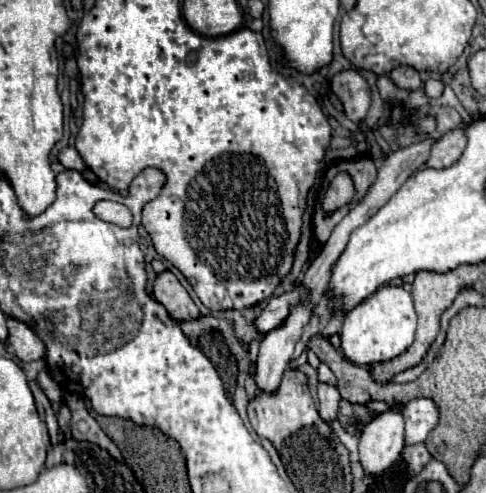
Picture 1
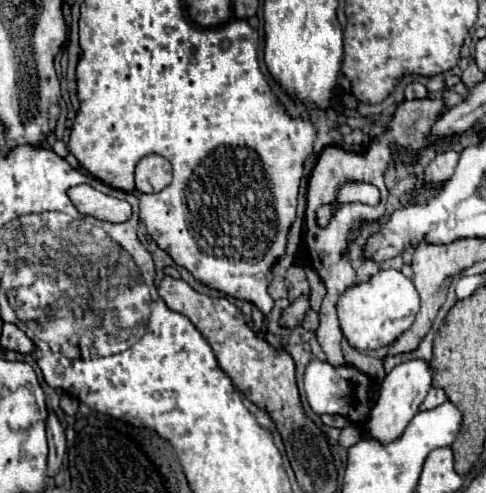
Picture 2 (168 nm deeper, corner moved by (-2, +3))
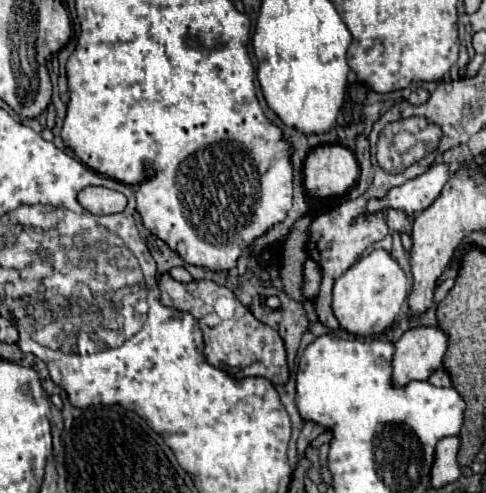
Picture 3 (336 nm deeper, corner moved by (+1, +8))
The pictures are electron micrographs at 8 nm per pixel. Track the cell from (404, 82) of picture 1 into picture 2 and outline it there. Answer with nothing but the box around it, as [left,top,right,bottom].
[405,83,427,99]

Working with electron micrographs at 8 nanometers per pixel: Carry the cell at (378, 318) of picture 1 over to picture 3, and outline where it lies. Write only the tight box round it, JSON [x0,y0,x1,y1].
[332,250,408,338]

